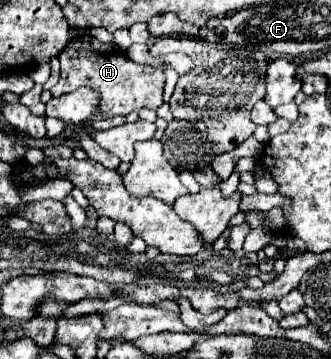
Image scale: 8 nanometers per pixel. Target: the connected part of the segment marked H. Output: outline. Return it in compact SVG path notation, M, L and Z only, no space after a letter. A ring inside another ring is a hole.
M78 35L66 45L66 49L58 55L58 59L62 65L62 73L60 81L50 89L52 97L60 97L78 87L94 89L100 95L100 105L96 113L100 113L104 119L116 115L128 115L132 111L140 111L142 107L156 111L164 103L162 101L166 83L164 73L160 69L134 63L116 43L102 43L92 35Z

